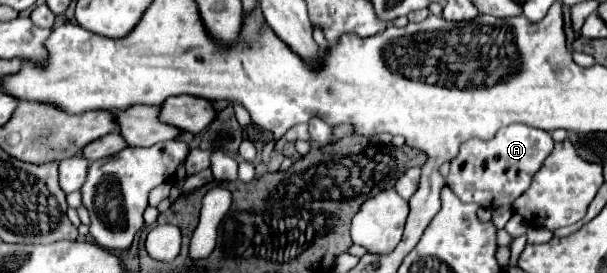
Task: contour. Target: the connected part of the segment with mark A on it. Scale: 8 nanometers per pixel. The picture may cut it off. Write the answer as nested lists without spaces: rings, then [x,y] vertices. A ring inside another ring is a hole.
[[[512,124],[496,132],[492,140],[464,142],[460,154],[450,162],[446,184],[456,190],[456,196],[464,202],[476,202],[486,208],[508,206],[530,186],[534,174],[540,170],[552,148],[554,140],[548,132],[524,124]]]

